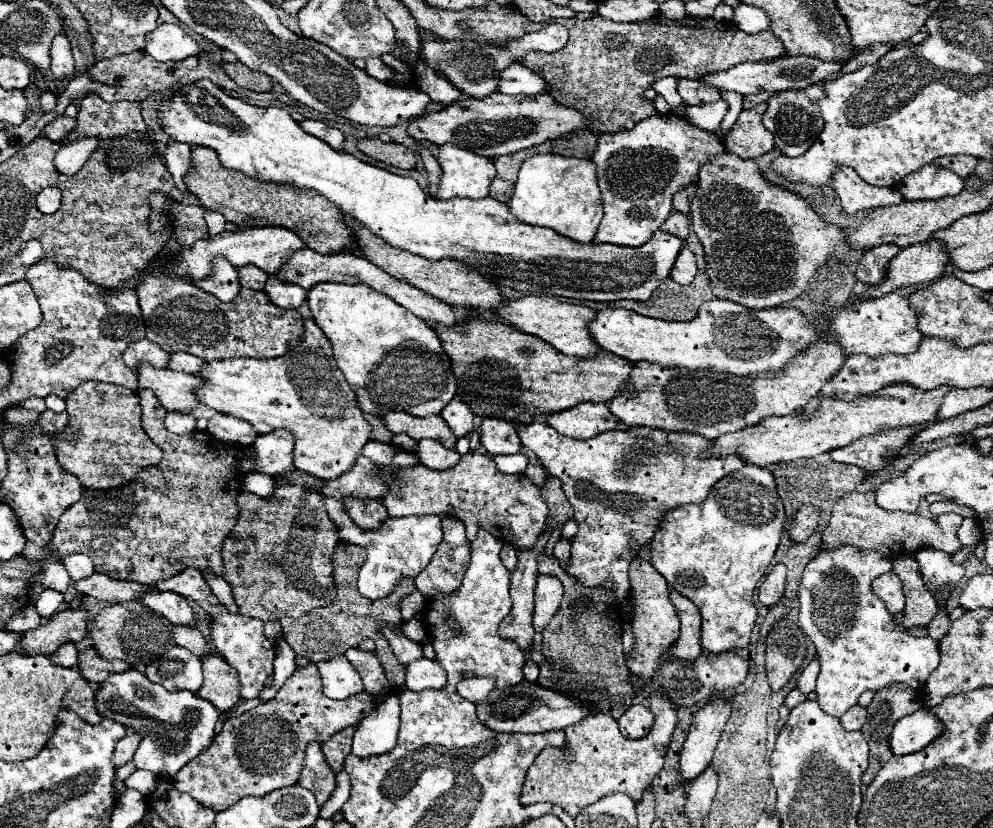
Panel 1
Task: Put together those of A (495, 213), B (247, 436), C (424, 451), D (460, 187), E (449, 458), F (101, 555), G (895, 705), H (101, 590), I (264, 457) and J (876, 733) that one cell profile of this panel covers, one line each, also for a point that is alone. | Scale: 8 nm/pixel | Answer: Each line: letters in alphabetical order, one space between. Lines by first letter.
A
B
C E
D
F
G J
H
I

